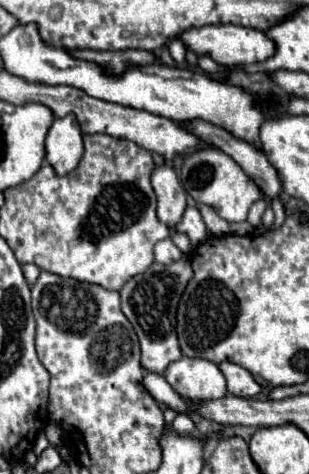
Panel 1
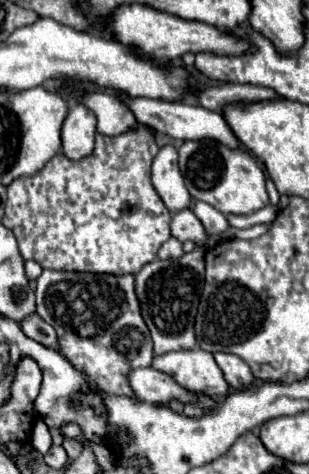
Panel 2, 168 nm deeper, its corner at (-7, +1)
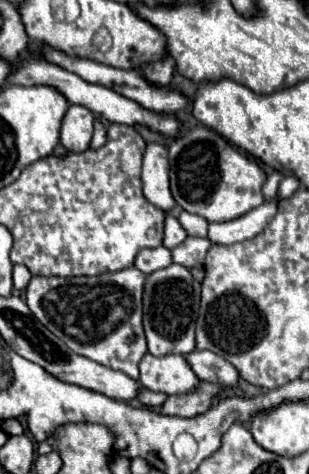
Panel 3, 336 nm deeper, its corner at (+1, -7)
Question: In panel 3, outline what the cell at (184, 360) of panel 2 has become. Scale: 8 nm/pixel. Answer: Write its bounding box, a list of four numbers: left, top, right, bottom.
[140,354,200,396]

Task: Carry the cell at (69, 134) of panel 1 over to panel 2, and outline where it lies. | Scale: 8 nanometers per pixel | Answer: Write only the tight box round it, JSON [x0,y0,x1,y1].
[62,102,96,160]

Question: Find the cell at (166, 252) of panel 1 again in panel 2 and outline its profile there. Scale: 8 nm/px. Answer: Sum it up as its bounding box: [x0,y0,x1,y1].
[158,238,184,260]

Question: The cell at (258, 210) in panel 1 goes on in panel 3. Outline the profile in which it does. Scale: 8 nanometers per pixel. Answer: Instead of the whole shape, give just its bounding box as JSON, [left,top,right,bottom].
[262,172,282,202]

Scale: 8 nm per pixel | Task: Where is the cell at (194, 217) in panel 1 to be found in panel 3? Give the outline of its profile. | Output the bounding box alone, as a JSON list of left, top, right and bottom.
[164,214,188,250]

